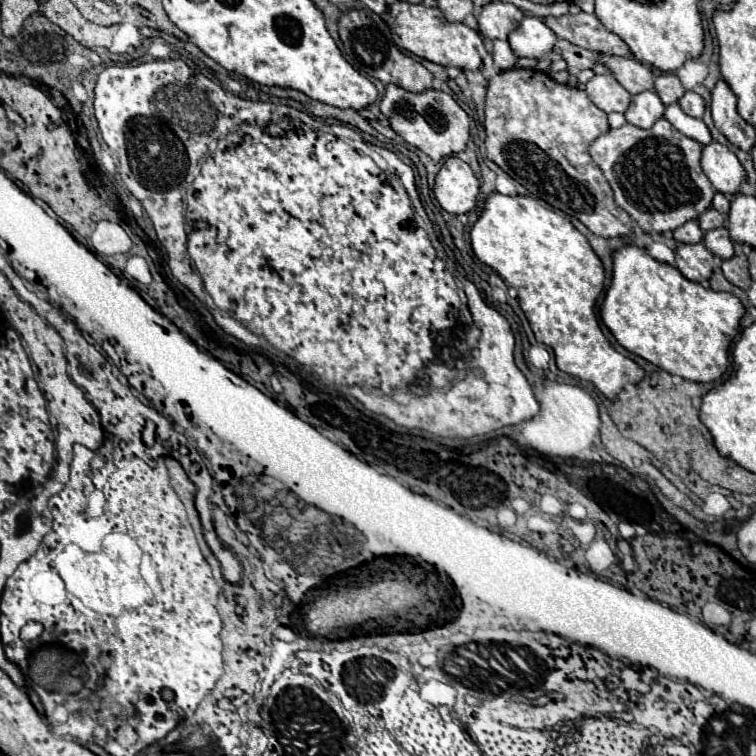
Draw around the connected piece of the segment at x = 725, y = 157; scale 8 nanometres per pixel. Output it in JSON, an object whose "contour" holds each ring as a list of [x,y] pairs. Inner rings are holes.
{"contour":[[[710,142],[702,148],[700,164],[714,190],[726,196],[736,194],[740,190],[740,184],[746,180],[746,172],[736,154],[720,142]]]}

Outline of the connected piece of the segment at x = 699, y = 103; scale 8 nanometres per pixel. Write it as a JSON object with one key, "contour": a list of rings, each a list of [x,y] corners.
{"contour":[[[686,92],[680,100],[678,100],[678,104],[680,104],[680,108],[688,114],[688,116],[694,116],[694,118],[702,118],[702,114],[704,114],[704,100],[702,100],[702,96],[698,96],[696,92]]]}

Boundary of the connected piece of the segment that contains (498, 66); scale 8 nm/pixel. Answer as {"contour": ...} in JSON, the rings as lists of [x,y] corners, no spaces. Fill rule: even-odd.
{"contour":[[[494,40],[492,54],[494,68],[497,72],[513,68],[517,60],[517,57],[514,55],[514,52],[512,52],[507,40]]]}

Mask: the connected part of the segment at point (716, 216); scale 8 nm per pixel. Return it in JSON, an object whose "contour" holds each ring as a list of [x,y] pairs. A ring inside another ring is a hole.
{"contour":[[[710,208],[710,210],[706,210],[706,212],[702,212],[700,216],[698,216],[698,224],[700,224],[700,228],[706,232],[706,230],[712,230],[712,228],[720,228],[722,224],[724,224],[724,216],[718,212],[718,210],[714,210],[714,208]]]}

